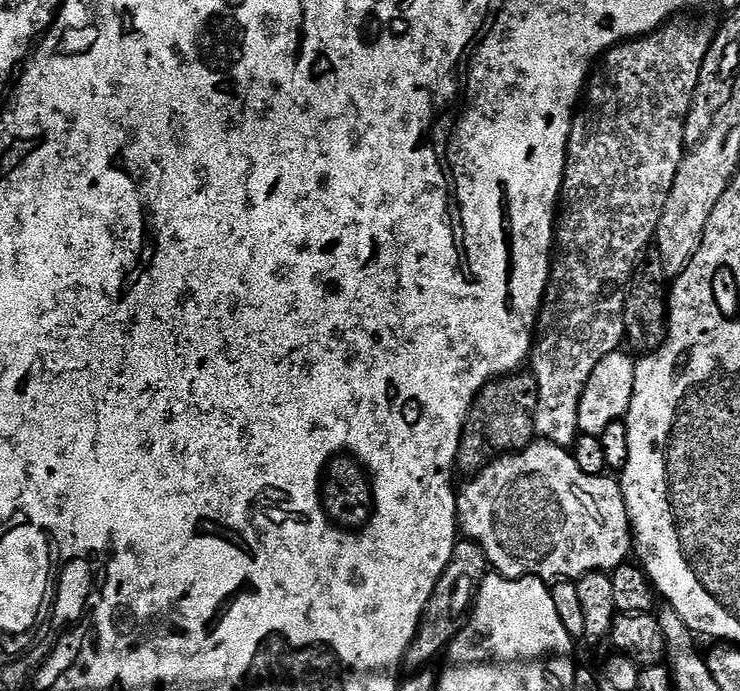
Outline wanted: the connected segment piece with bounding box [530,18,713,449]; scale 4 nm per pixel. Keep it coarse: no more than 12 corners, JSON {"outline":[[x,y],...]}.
{"outline":[[713,33],[609,48],[572,121],[536,321],[536,436],[571,449],[686,155]]}

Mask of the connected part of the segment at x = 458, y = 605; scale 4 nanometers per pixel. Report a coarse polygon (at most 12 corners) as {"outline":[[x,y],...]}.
{"outline":[[467,538],[454,554],[404,656],[420,670],[464,628],[490,565]]}

